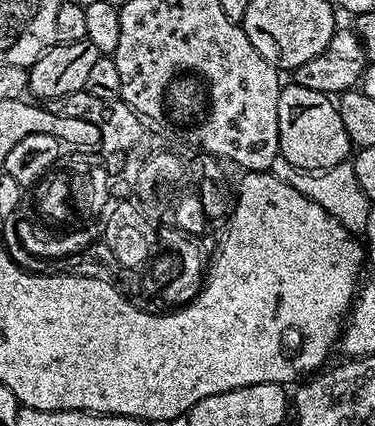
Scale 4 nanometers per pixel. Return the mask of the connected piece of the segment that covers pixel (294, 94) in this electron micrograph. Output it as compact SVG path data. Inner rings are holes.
M294 83L284 84L277 99L277 131L279 156L289 159L295 169L321 170L337 167L337 163L352 156L353 146L345 123L339 114L338 104L328 94L309 91Z

